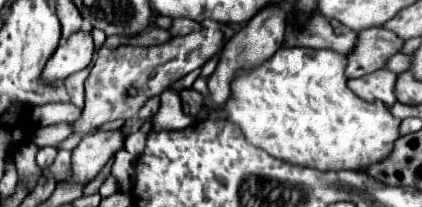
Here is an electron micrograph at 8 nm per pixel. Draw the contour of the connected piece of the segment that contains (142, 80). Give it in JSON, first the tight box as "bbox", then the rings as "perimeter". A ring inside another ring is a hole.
{"bbox":[72,28,224,136],"perimeter":[[[220,28],[196,30],[154,46],[118,46],[114,50],[102,48],[86,78],[86,104],[82,108],[82,116],[72,124],[72,134],[90,136],[104,122],[134,118],[148,98],[162,94],[170,88],[170,84],[184,78],[188,72],[202,68],[202,64],[206,64],[210,56],[222,52],[222,48],[224,32]]]}

